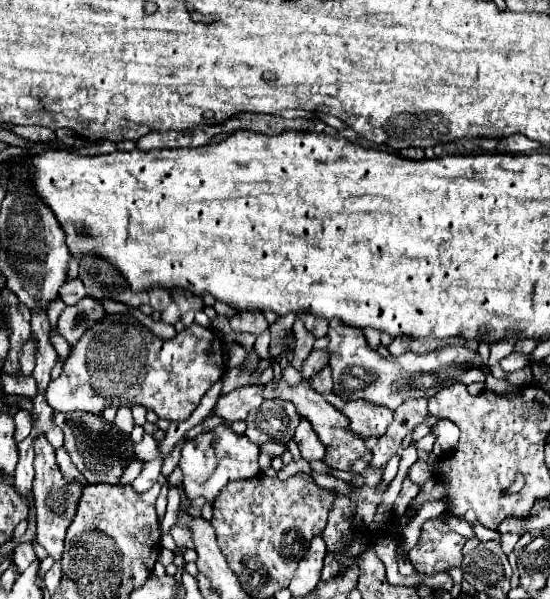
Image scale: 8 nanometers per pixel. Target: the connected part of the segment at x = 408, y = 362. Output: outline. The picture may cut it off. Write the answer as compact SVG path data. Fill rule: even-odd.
M330 321L328 339L334 389L340 397L346 399L366 399L378 405L386 405L388 409L396 409L410 397L432 397L438 389L444 389L454 381L470 385L474 381L484 381L486 377L480 369L480 355L460 345L442 347L426 355L404 353L400 357L380 357L368 347L366 337L360 329L350 329L340 321Z

